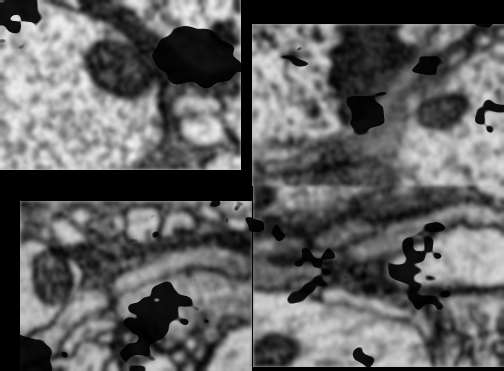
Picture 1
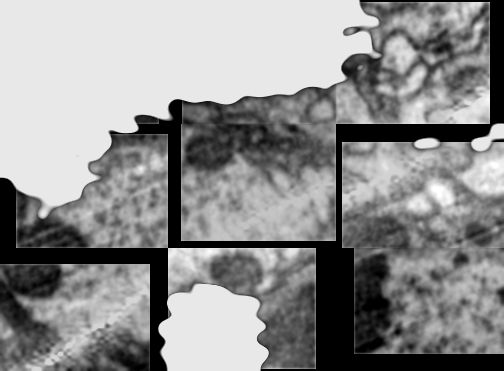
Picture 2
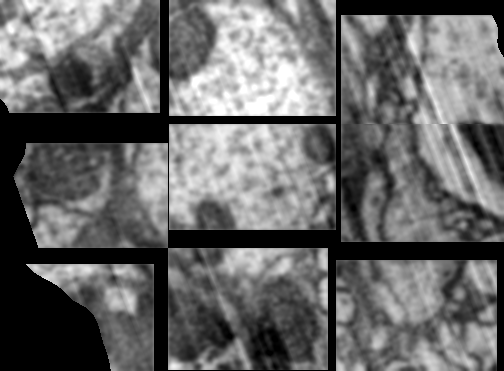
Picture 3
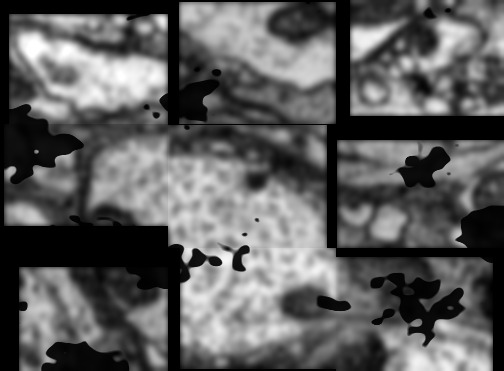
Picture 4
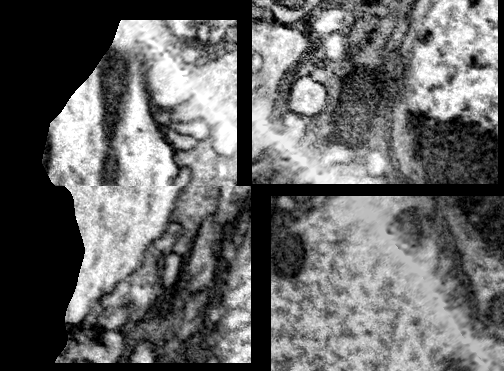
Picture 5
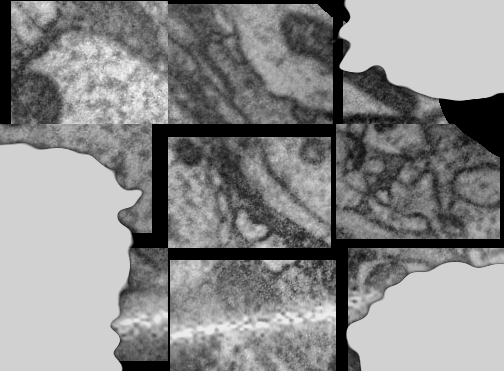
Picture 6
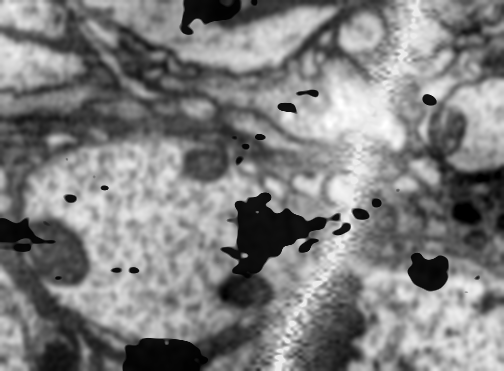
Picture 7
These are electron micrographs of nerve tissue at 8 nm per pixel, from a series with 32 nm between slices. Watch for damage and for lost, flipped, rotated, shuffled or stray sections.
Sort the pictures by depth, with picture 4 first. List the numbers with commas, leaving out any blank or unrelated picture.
4, 6, 1, 3, 7, 2, 5

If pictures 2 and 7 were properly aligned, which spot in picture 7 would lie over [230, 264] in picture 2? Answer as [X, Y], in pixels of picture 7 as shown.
[236, 284]

